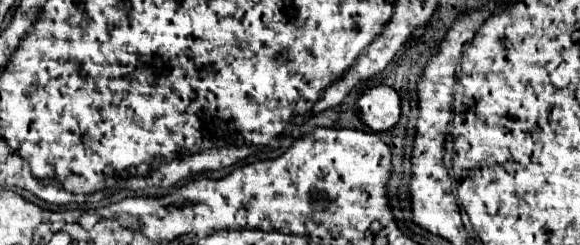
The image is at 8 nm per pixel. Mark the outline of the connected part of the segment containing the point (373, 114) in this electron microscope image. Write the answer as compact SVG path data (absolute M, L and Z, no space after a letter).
M375 86L363 92L357 100L359 118L373 132L387 132L395 126L401 114L401 98L389 86Z

